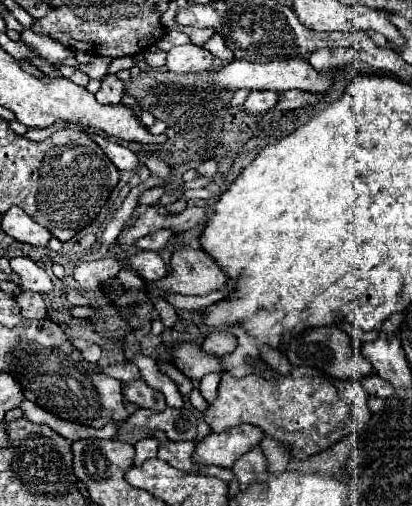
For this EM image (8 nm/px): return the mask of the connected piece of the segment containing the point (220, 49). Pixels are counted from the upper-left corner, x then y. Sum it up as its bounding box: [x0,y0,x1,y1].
[204,38,234,62]

